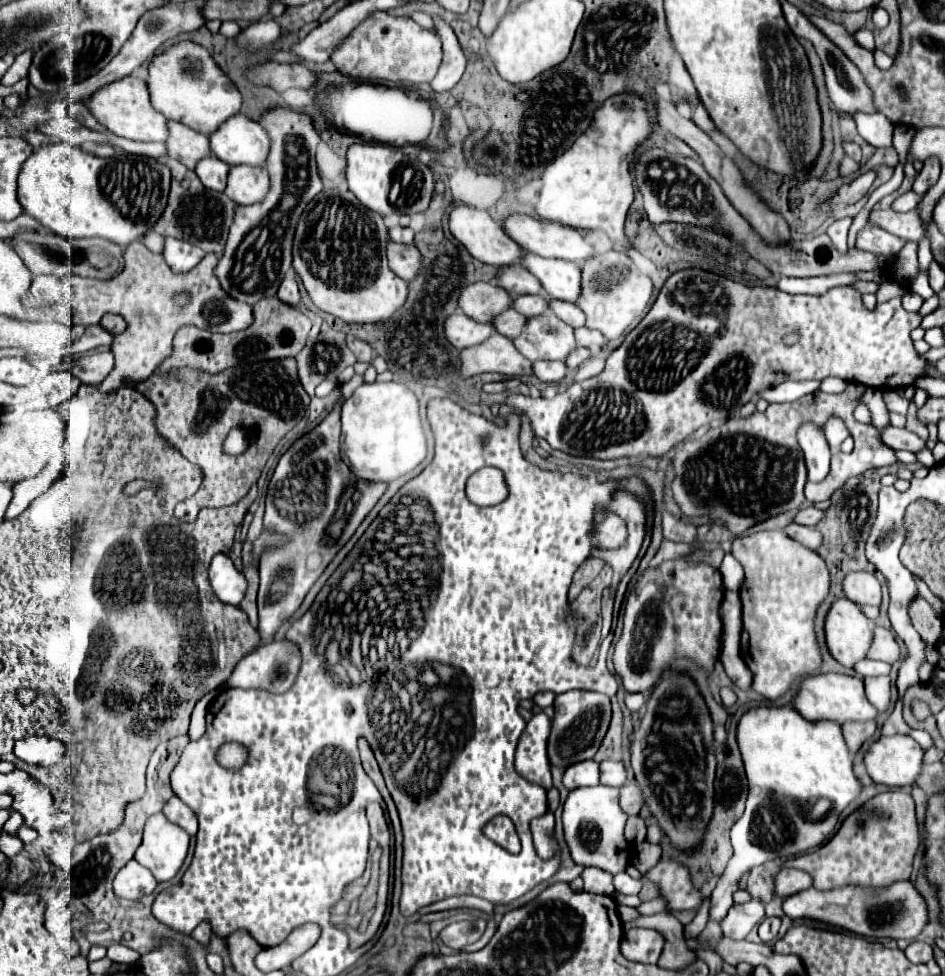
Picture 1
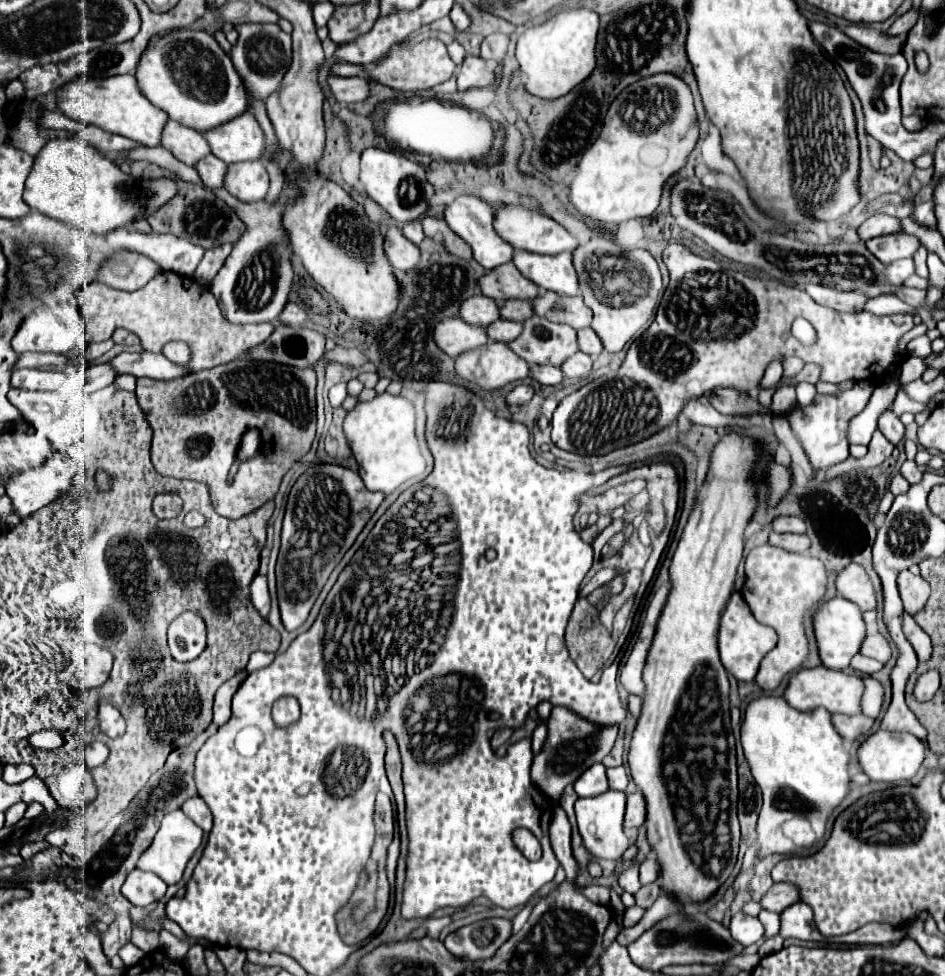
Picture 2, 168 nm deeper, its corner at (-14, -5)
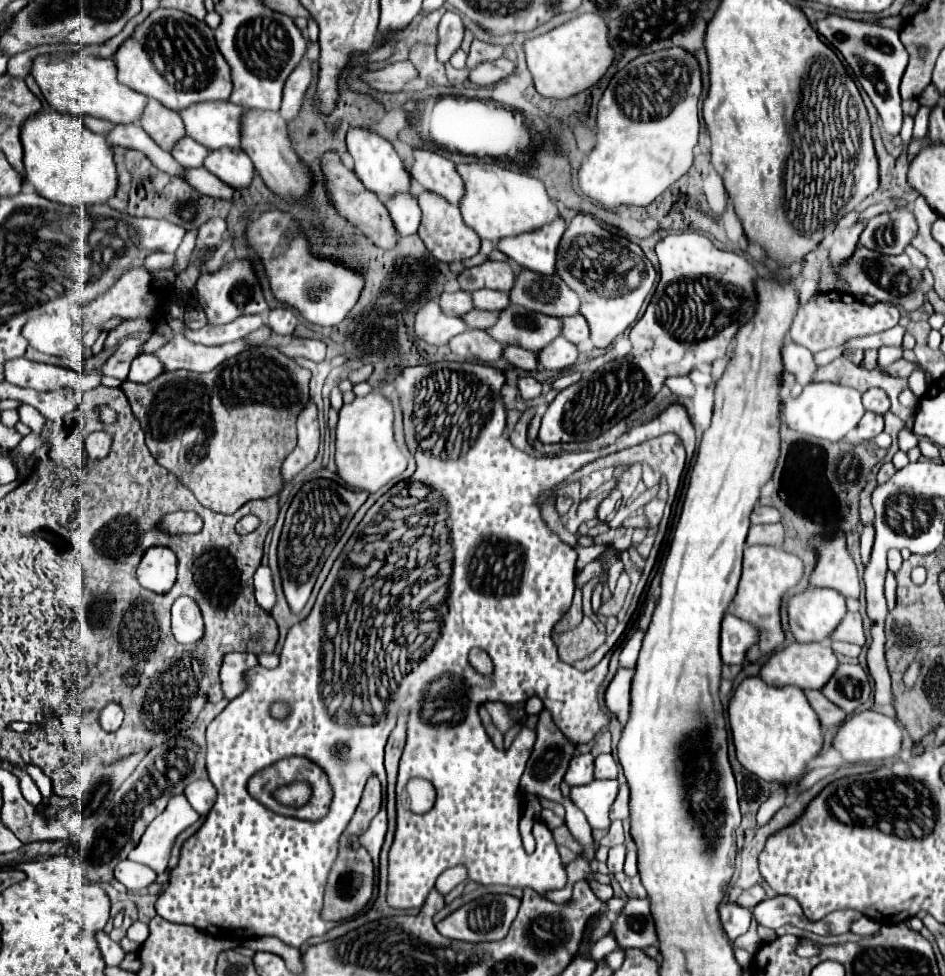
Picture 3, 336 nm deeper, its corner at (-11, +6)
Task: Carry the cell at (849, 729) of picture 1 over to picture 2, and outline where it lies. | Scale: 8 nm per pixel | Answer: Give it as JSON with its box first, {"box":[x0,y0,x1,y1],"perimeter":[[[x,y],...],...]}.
{"box":[833,714,875,742],"perimeter":[[[833,714],[833,722],[837,732],[849,740],[849,742],[857,742],[861,736],[867,736],[875,724],[873,718],[869,716],[847,716],[847,714]]]}

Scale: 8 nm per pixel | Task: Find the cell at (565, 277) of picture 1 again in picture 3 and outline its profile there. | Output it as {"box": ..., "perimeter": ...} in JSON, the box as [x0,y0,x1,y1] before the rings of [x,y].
{"box":[496,217,564,275],"perimeter":[[[556,217],[556,221],[544,225],[544,229],[534,229],[532,233],[522,233],[520,237],[504,237],[496,243],[496,247],[520,267],[552,275],[556,273],[556,249],[564,229],[564,219]]]}

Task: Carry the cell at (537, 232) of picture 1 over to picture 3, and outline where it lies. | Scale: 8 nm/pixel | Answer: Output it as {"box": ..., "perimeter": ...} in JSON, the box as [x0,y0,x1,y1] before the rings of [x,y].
{"box":[456,163,558,243],"perimeter":[[[468,163],[456,165],[456,169],[460,177],[464,177],[464,201],[460,201],[462,219],[480,235],[480,239],[496,243],[502,237],[514,237],[544,227],[558,215],[544,183],[526,173],[516,173],[496,163]]]}

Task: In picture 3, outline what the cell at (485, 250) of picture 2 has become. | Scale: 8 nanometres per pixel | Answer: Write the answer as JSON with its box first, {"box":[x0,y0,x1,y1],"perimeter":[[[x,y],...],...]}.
{"box":[410,149,464,205],"perimeter":[[[412,149],[414,163],[410,167],[412,179],[416,179],[424,189],[440,193],[454,205],[460,203],[464,195],[464,183],[456,173],[456,165],[446,157],[426,151],[426,149]]]}

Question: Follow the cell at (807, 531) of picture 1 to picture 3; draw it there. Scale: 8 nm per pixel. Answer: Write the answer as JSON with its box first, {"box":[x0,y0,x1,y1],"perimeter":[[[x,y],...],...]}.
{"box":[746,523,784,547],"perimeter":[[[780,523],[774,525],[752,525],[748,531],[746,545],[774,545],[780,547],[784,541],[784,527]]]}

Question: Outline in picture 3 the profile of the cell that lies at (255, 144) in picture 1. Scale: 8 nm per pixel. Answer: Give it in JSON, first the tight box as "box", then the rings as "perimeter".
{"box":[180,101,244,151],"perimeter":[[[200,101],[200,105],[188,105],[188,109],[180,111],[180,117],[184,121],[186,135],[204,145],[206,149],[214,151],[220,147],[240,147],[240,117],[244,109],[230,103],[230,101]]]}

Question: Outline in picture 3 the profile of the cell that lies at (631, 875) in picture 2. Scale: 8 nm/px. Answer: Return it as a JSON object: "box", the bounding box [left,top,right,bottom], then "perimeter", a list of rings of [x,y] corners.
{"box":[606,845,626,873],"perimeter":[[[616,845],[616,847],[610,849],[610,853],[608,853],[608,861],[606,861],[610,873],[618,873],[618,871],[622,871],[622,867],[624,867],[624,855],[626,855],[624,845]]]}

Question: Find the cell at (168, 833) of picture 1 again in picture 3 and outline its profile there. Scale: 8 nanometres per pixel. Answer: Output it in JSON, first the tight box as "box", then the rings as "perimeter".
{"box":[128,793,198,873],"perimeter":[[[184,793],[174,795],[166,809],[148,825],[140,843],[130,851],[128,859],[148,865],[156,873],[164,873],[168,867],[168,857],[172,843],[178,833],[198,821],[198,813],[190,807]]]}

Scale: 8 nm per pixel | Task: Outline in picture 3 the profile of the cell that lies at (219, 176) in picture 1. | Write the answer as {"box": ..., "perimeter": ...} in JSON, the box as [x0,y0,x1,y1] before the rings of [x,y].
{"box":[172,137,208,167],"perimeter":[[[184,137],[184,141],[178,141],[174,147],[172,147],[172,157],[184,165],[184,167],[200,167],[204,157],[208,155],[208,149],[202,147],[200,143],[196,143],[194,139],[190,137]]]}

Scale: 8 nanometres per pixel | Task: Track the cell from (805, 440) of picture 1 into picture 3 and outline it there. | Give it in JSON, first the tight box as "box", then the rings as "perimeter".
{"box":[782,383,864,441],"perimeter":[[[810,383],[804,387],[800,397],[796,399],[784,397],[782,415],[788,427],[792,427],[794,431],[810,433],[814,437],[828,441],[840,441],[842,437],[846,437],[848,431],[852,431],[858,425],[858,421],[864,415],[862,395],[852,387],[844,387],[836,383]]]}

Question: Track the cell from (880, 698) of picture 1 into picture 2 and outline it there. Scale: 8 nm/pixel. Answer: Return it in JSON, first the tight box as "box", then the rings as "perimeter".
{"box":[863,676,885,718],"perimeter":[[[867,676],[865,678],[865,694],[863,694],[863,714],[877,718],[881,712],[881,706],[883,706],[883,696],[885,696],[885,690],[883,690],[881,682]]]}

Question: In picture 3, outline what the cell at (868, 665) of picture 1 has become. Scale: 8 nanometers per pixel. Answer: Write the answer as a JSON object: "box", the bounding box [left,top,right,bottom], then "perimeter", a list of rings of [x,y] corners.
{"box":[832,643,860,657],"perimeter":[[[832,643],[832,649],[834,649],[834,653],[846,655],[846,657],[858,657],[860,655],[860,647],[848,645],[848,643]]]}

